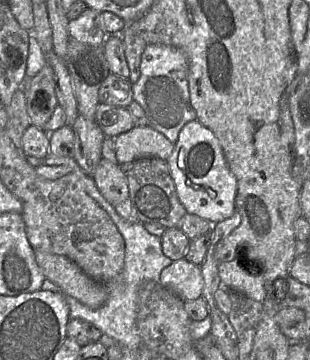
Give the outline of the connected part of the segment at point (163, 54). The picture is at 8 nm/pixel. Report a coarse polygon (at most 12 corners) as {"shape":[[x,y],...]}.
{"shape":[[148,44],[133,101],[173,144],[196,120],[189,62]]}

